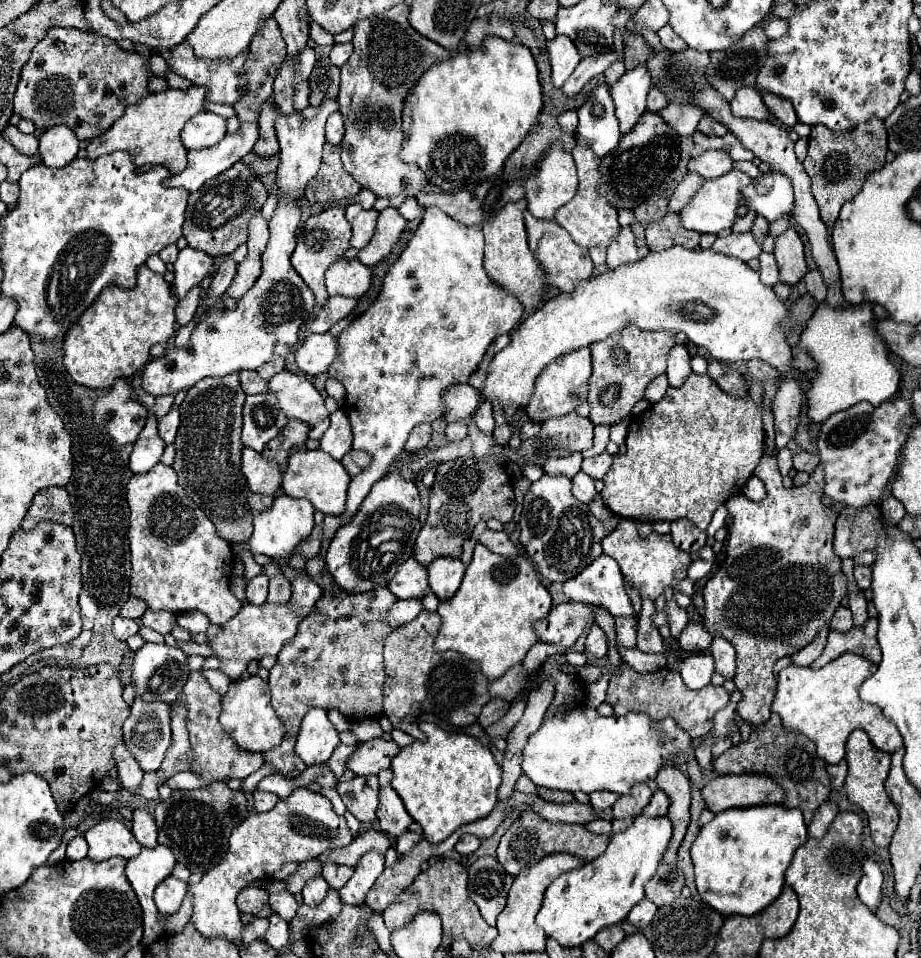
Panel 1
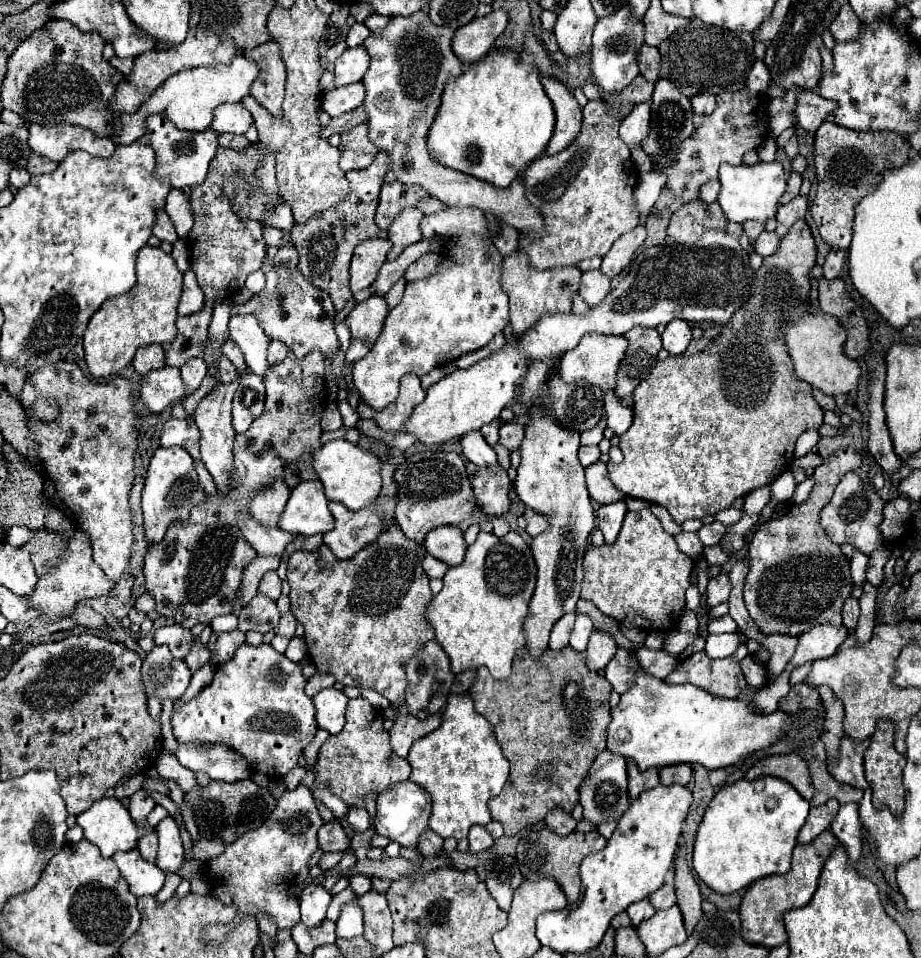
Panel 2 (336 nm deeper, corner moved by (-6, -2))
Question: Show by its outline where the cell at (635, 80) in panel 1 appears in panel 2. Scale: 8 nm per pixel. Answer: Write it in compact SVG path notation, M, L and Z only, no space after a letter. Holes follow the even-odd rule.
M650 103L634 105L632 113L620 125L620 139L632 147L640 145L650 135Z

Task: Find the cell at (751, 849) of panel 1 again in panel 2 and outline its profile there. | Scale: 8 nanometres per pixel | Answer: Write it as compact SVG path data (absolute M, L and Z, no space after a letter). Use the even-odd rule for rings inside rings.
M770 775L758 777L754 781L738 779L736 783L720 787L720 791L708 803L706 813L696 831L694 869L696 869L698 877L708 887L712 887L716 893L726 895L726 893L734 893L742 887L748 887L754 879L788 871L798 831L808 817L808 807L810 807L808 801L802 799L790 783L786 783L784 779L770 777Z

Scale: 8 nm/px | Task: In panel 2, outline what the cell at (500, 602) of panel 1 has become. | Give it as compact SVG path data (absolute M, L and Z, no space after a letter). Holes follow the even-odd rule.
M508 531L504 537L496 537L494 533L478 533L478 539L468 545L464 561L450 567L442 581L442 591L434 595L426 607L426 619L436 631L436 641L452 661L452 673L458 675L466 669L486 665L494 679L506 679L510 675L516 651L526 643L522 623L528 617L528 603L536 585L536 565L528 543L516 531Z

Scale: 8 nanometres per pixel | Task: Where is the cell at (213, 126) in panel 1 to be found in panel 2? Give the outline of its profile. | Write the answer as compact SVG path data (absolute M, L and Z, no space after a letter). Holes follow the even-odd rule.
M222 103L216 109L212 129L216 133L246 133L248 127L254 123L250 111L242 103Z

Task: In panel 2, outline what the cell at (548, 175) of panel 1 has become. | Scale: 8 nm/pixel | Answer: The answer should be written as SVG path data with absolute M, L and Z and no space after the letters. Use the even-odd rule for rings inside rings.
M546 75L542 77L542 83L550 101L554 103L554 113L556 113L554 135L546 149L546 155L554 155L562 151L562 147L568 147L568 143L574 141L574 137L578 135L582 127L582 109L578 101L574 99L572 91L558 79Z

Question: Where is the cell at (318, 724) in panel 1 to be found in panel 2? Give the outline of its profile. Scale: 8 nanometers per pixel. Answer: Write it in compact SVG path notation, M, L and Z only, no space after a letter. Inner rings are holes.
M328 687L328 689L322 689L320 693L316 693L312 701L316 705L318 727L326 729L332 735L340 733L344 727L344 711L346 711L348 697L342 691Z

